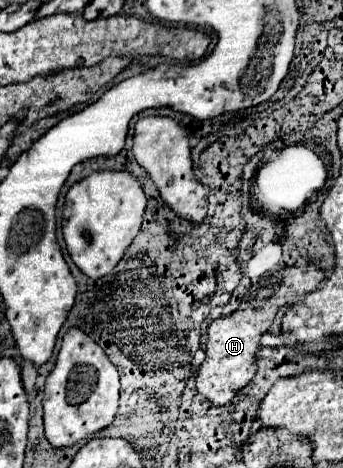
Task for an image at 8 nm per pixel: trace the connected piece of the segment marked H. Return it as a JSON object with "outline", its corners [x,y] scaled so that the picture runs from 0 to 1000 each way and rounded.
{"outline":[[[898,562],[892,571],[857,566],[822,579],[799,579],[799,588],[758,596],[723,618],[688,669],[618,686],[606,699],[601,771],[571,793],[577,840],[589,840],[618,865],[671,861],[676,848],[706,827],[717,827],[746,801],[746,788],[752,788],[746,754],[758,746],[758,720],[787,703],[810,660],[892,635],[904,622],[915,622],[933,609],[939,596],[945,596],[945,579],[915,562]]]}

